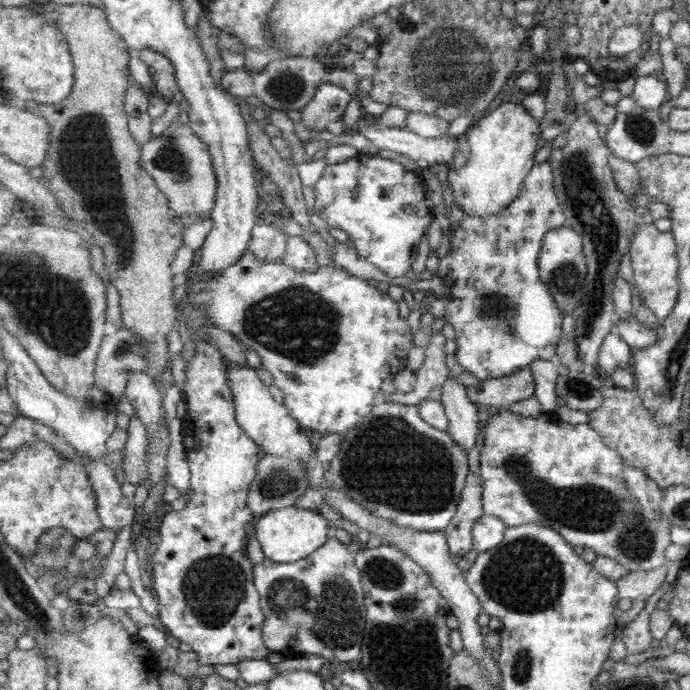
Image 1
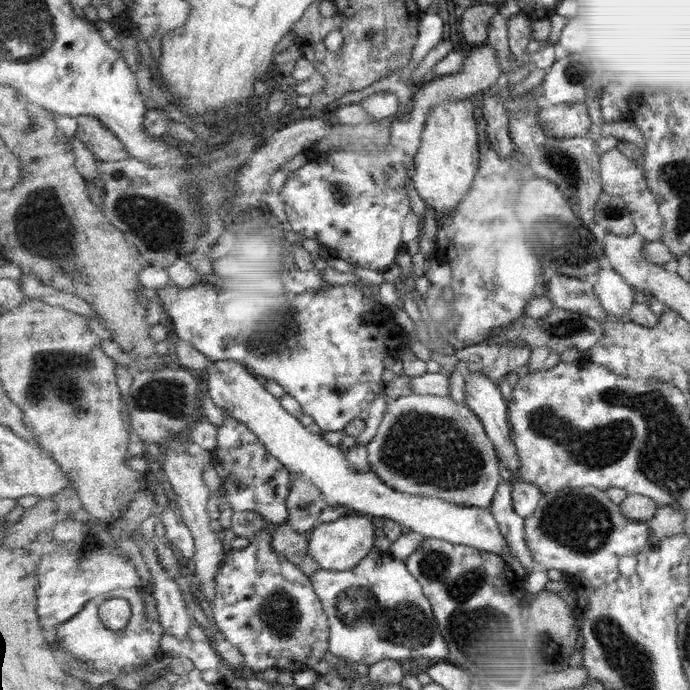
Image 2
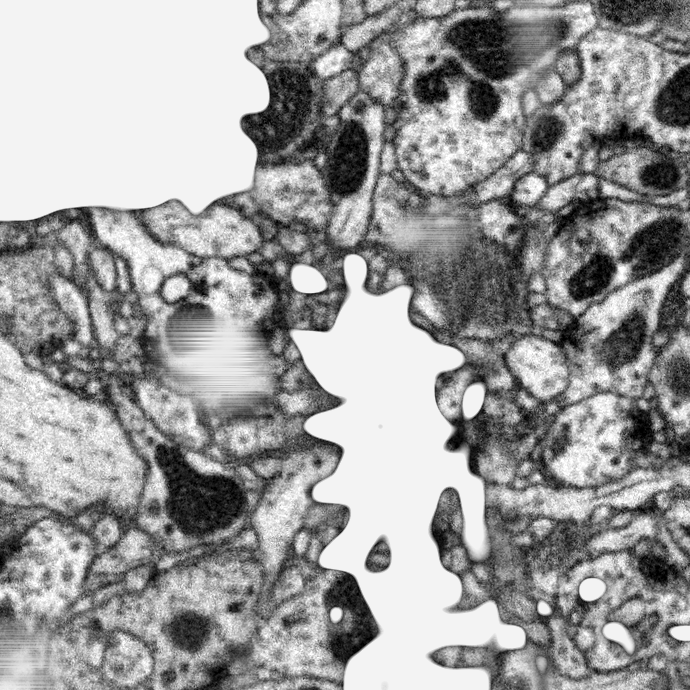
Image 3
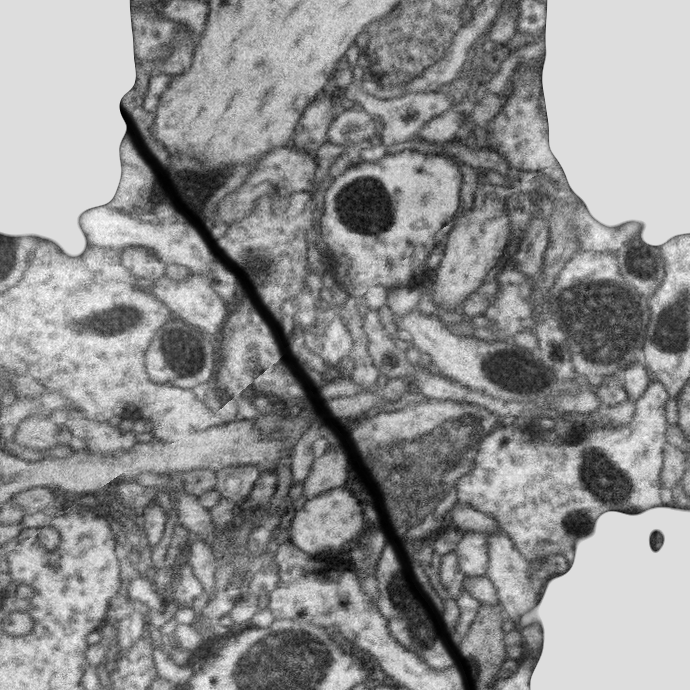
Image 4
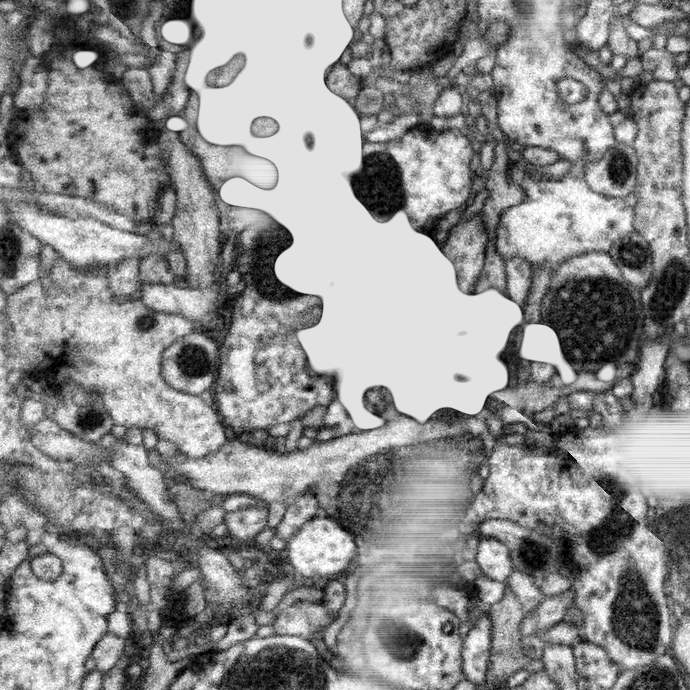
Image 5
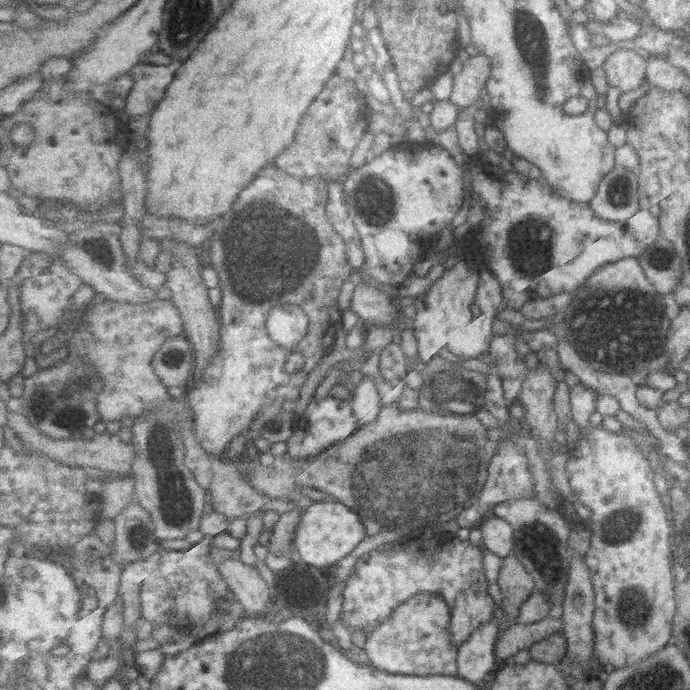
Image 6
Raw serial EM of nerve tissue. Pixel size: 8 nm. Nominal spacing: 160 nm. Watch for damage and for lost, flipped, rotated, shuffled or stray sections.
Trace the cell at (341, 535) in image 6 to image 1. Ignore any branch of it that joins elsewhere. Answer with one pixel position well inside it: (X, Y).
(287, 535)

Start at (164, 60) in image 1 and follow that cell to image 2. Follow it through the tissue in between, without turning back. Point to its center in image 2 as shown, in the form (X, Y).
(106, 146)

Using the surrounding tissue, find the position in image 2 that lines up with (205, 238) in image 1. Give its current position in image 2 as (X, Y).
(182, 277)

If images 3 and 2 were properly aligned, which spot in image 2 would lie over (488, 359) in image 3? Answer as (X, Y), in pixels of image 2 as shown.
(348, 489)

